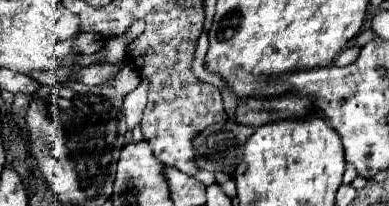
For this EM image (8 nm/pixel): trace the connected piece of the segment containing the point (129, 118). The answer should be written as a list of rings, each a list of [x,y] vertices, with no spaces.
[[[142,82],[134,92],[130,92],[124,100],[124,110],[126,110],[126,122],[128,122],[128,134],[126,142],[132,140],[132,126],[136,126],[142,118],[142,112],[148,102],[148,84]]]

